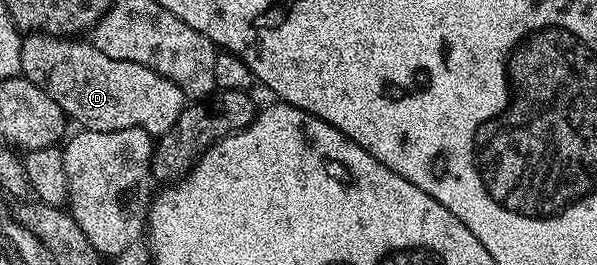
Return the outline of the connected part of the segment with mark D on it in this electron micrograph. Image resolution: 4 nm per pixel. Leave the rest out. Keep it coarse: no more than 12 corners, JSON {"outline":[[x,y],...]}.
{"outline":[[28,34],[22,78],[88,131],[158,137],[176,83],[75,37]]}

